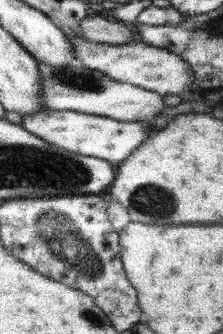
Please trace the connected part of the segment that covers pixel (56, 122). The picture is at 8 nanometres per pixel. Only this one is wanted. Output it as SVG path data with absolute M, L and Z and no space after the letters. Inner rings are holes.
M50 109L32 114L32 116L22 116L22 126L47 143L64 148L66 152L94 156L113 164L124 162L137 150L138 146L142 146L142 142L150 136L150 132L154 131L149 123L124 122L104 117L104 115Z

